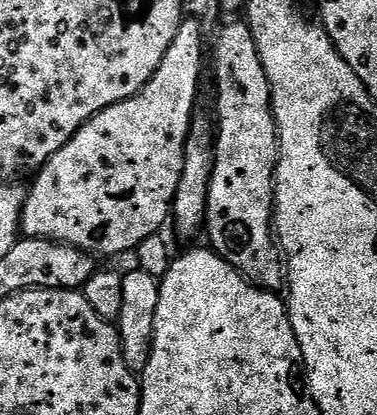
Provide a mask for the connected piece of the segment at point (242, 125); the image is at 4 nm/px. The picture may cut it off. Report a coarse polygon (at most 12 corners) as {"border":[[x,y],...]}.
{"border":[[245,20],[212,41],[209,248],[281,290],[278,125]]}

